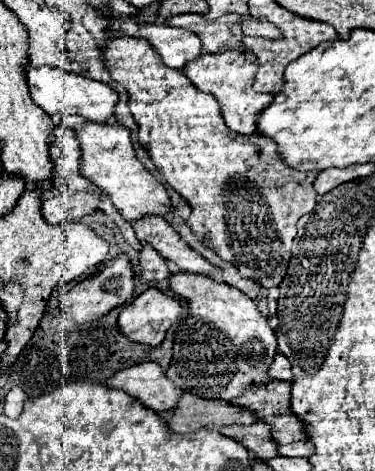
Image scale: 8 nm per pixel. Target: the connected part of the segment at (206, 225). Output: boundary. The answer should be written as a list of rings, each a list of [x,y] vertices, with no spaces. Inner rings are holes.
[[[108,25],[104,35],[106,43],[100,47],[100,59],[104,67],[108,67],[114,81],[128,91],[130,111],[140,129],[140,143],[144,143],[150,151],[156,169],[164,175],[170,187],[174,187],[192,205],[194,211],[188,217],[190,229],[224,261],[232,261],[240,269],[242,277],[254,279],[262,287],[280,285],[288,269],[292,239],[296,237],[296,223],[316,205],[318,193],[314,191],[314,177],[320,171],[304,173],[284,165],[284,161],[280,161],[280,153],[276,153],[276,143],[268,137],[246,137],[232,133],[220,117],[220,103],[216,97],[198,91],[182,71],[166,67],[148,41],[128,35],[112,37]]]

